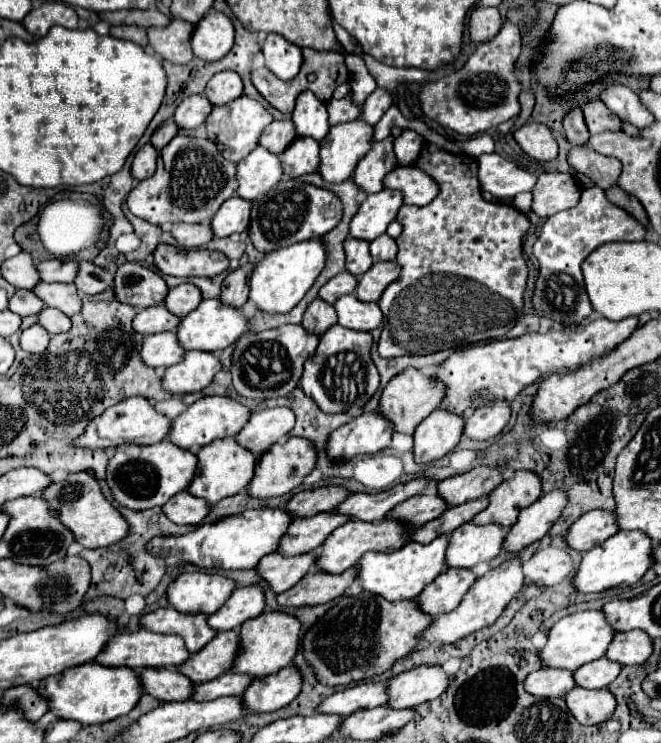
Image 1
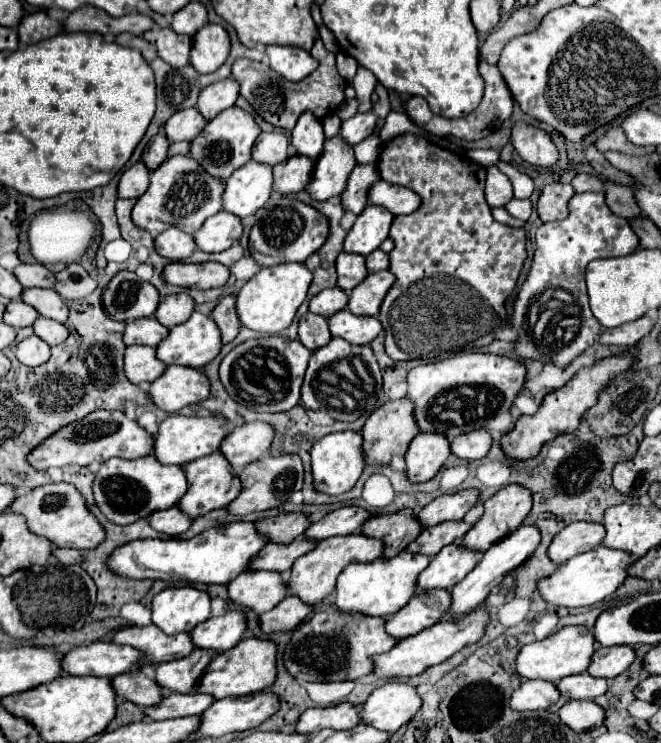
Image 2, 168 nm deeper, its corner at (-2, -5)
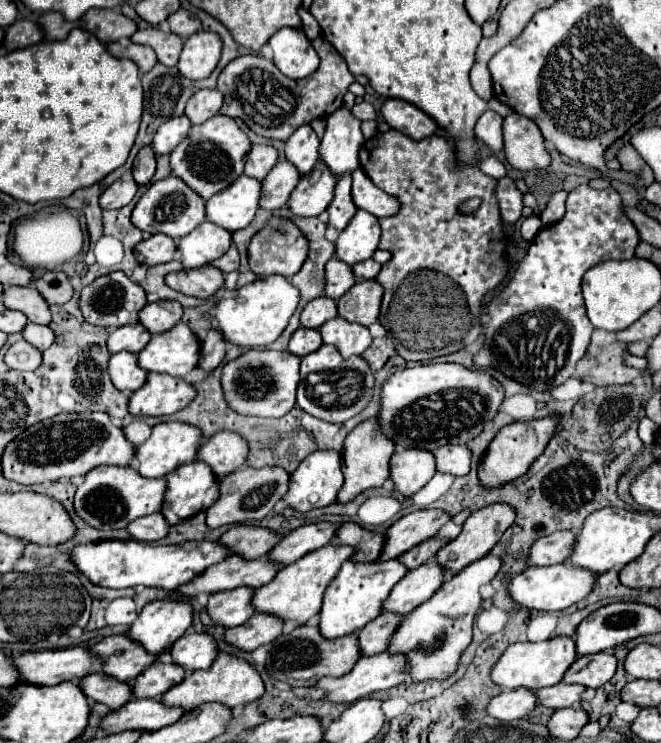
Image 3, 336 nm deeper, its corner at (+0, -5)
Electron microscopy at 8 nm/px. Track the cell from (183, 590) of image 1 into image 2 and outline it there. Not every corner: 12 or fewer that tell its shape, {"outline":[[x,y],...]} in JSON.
{"outline":[[168,587],[152,601],[152,623],[188,633],[210,617],[210,595]]}

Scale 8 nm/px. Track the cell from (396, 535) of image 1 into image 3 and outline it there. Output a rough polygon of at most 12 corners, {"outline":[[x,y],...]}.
{"outline":[[328,543],[282,567],[252,607],[306,625],[352,547]]}

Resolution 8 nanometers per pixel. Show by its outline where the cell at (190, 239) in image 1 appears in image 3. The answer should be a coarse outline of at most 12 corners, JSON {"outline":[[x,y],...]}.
{"outline":[[152,235],[134,247],[140,265],[160,265],[176,257],[176,243]]}

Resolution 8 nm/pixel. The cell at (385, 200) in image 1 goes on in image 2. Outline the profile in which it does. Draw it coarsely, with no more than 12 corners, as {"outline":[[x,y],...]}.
{"outline":[[368,205],[346,235],[344,251],[370,255],[394,215]]}

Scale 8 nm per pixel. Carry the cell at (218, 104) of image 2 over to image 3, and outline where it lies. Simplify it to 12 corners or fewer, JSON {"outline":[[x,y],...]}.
{"outline":[[218,89],[196,91],[186,103],[186,117],[198,125],[222,107]]}

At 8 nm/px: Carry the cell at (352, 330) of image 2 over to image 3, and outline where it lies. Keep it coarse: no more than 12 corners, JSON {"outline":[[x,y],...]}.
{"outline":[[340,317],[320,327],[324,343],[342,357],[362,355],[372,343],[368,327]]}

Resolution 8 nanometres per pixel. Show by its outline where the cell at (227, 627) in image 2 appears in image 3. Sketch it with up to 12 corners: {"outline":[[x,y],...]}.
{"outline":[[184,635],[170,647],[172,663],[188,673],[208,669],[216,641]]}

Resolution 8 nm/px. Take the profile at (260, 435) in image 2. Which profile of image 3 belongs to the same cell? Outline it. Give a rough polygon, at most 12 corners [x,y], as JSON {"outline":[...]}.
{"outline":[[220,431],[200,445],[196,459],[224,475],[246,467],[248,445]]}

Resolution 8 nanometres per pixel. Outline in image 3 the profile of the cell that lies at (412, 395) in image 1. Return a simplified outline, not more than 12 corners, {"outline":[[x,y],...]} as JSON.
{"outline":[[376,419],[342,447],[344,485],[336,503],[382,487],[394,443]]}

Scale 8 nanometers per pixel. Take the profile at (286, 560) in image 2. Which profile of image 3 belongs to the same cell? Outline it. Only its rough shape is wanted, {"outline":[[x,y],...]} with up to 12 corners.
{"outline":[[226,557],[176,589],[182,597],[258,589],[278,573],[266,557]]}

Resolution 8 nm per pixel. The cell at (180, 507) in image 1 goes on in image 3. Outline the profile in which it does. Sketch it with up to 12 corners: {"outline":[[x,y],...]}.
{"outline":[[162,513],[134,519],[126,529],[148,543],[166,537]]}

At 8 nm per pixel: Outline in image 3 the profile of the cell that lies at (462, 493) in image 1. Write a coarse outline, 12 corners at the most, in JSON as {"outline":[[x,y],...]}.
{"outline":[[440,509],[400,517],[378,561],[396,559],[436,535],[450,517]]}

